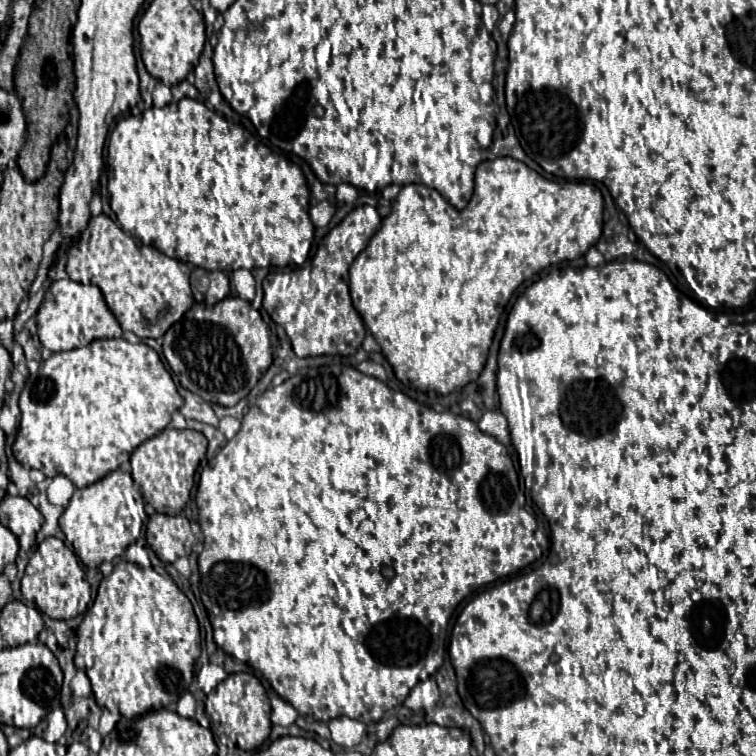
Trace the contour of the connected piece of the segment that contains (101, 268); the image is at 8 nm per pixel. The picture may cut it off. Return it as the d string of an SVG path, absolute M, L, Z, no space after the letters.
M97 215L89 219L89 225L77 239L71 241L69 251L67 251L67 275L73 281L79 281L81 273L81 283L91 283L97 285L103 291L103 297L107 301L107 307L111 313L117 317L121 329L133 331L139 339L159 339L165 335L165 331L177 323L195 303L191 285L189 285L189 267L173 257L165 257L153 247L141 245L135 241L131 235L121 231L107 215Z

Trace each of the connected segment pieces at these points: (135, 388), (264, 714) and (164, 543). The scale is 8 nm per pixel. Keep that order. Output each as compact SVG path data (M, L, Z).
M97 339L87 347L53 353L41 363L39 371L27 379L19 397L21 421L13 443L13 455L21 465L39 469L47 477L63 473L75 487L87 487L109 475L113 469L119 469L135 447L163 431L169 425L173 411L181 405L183 397L177 393L177 387L159 355L149 345L143 341L129 343L125 339Z
M233 673L206 698L205 711L210 718L210 729L214 735L215 725L219 725L216 734L226 735L239 749L245 751L257 749L269 737L271 703L257 677L249 673Z
M155 513L147 523L147 543L165 563L173 563L179 557L191 553L197 537L191 531L189 519L185 515L163 515Z

